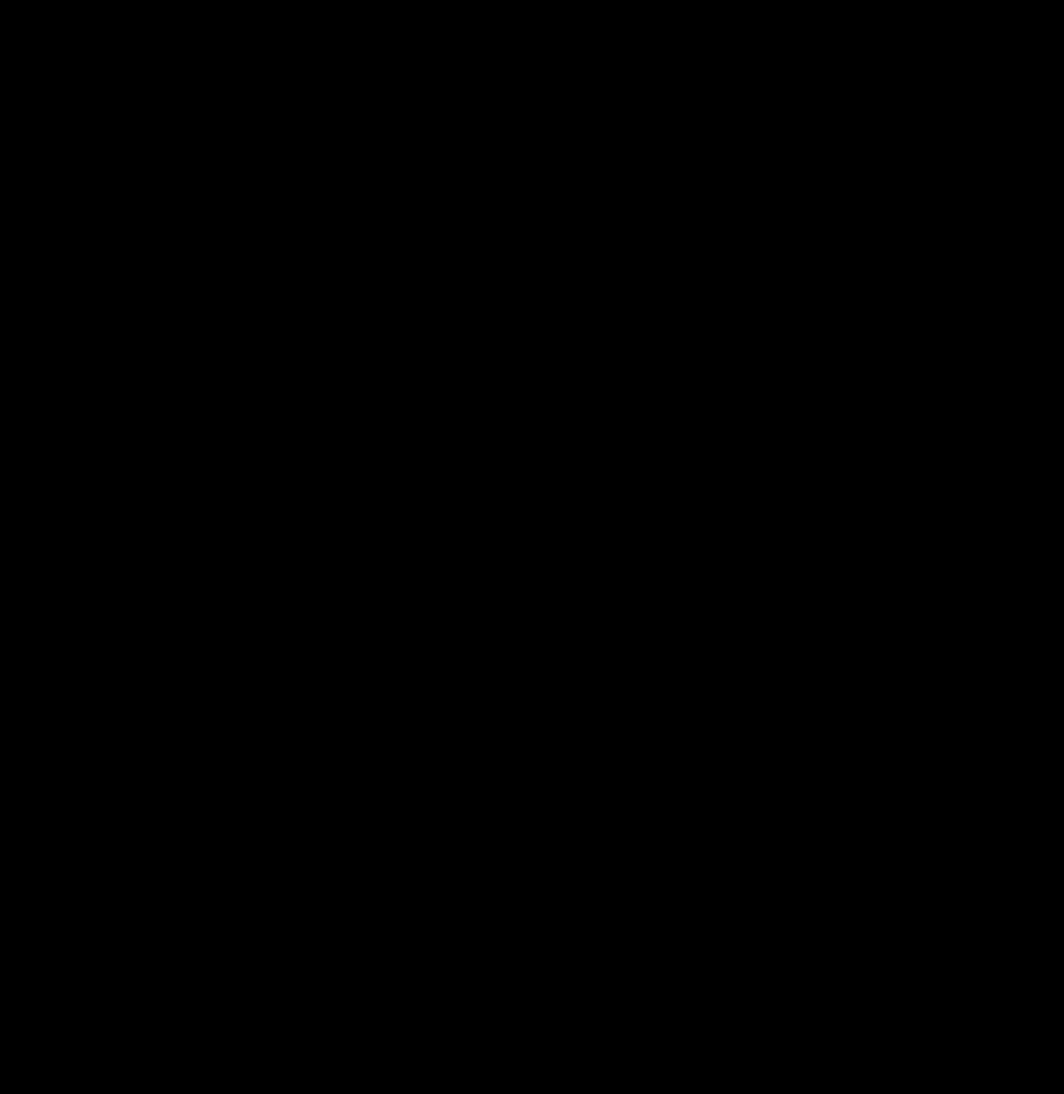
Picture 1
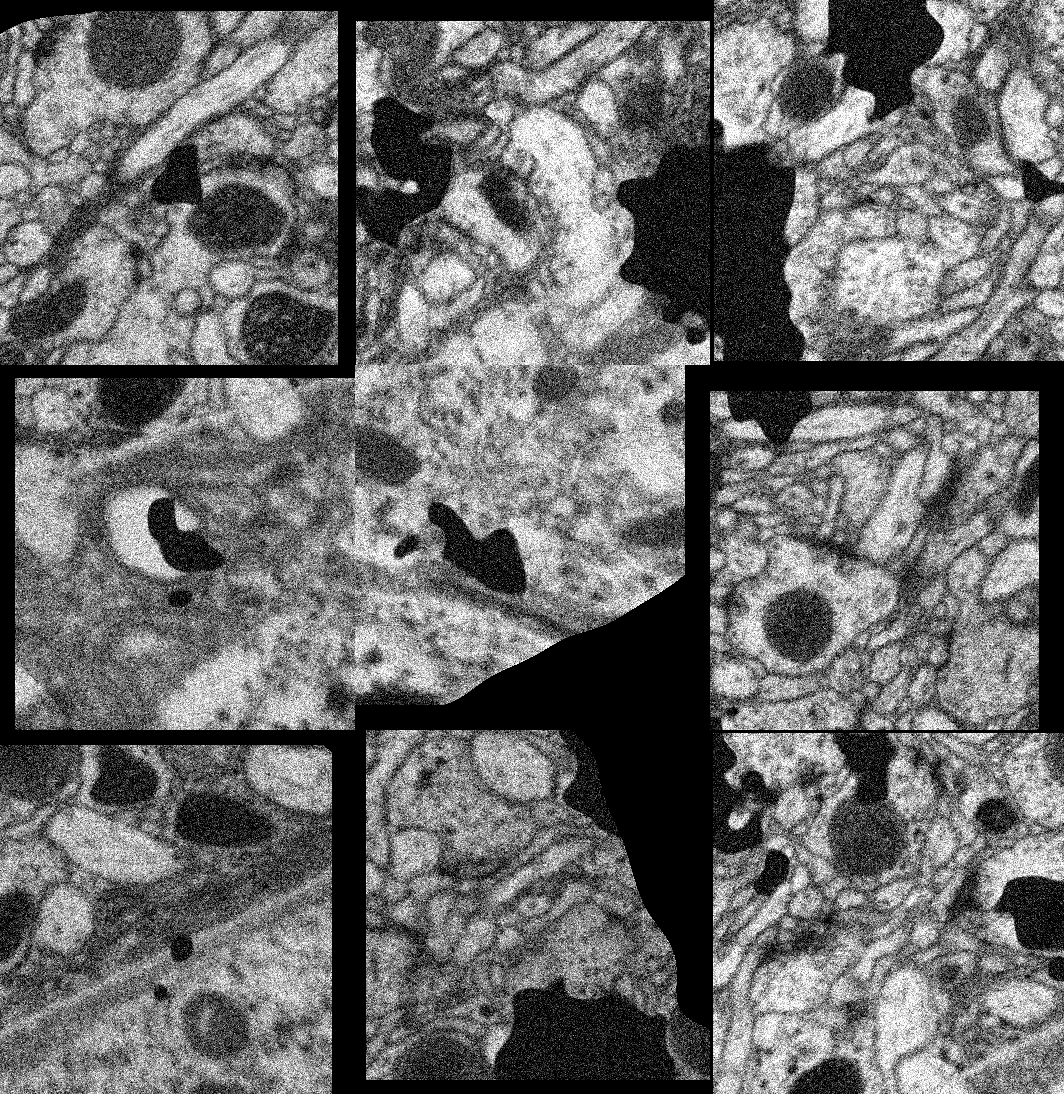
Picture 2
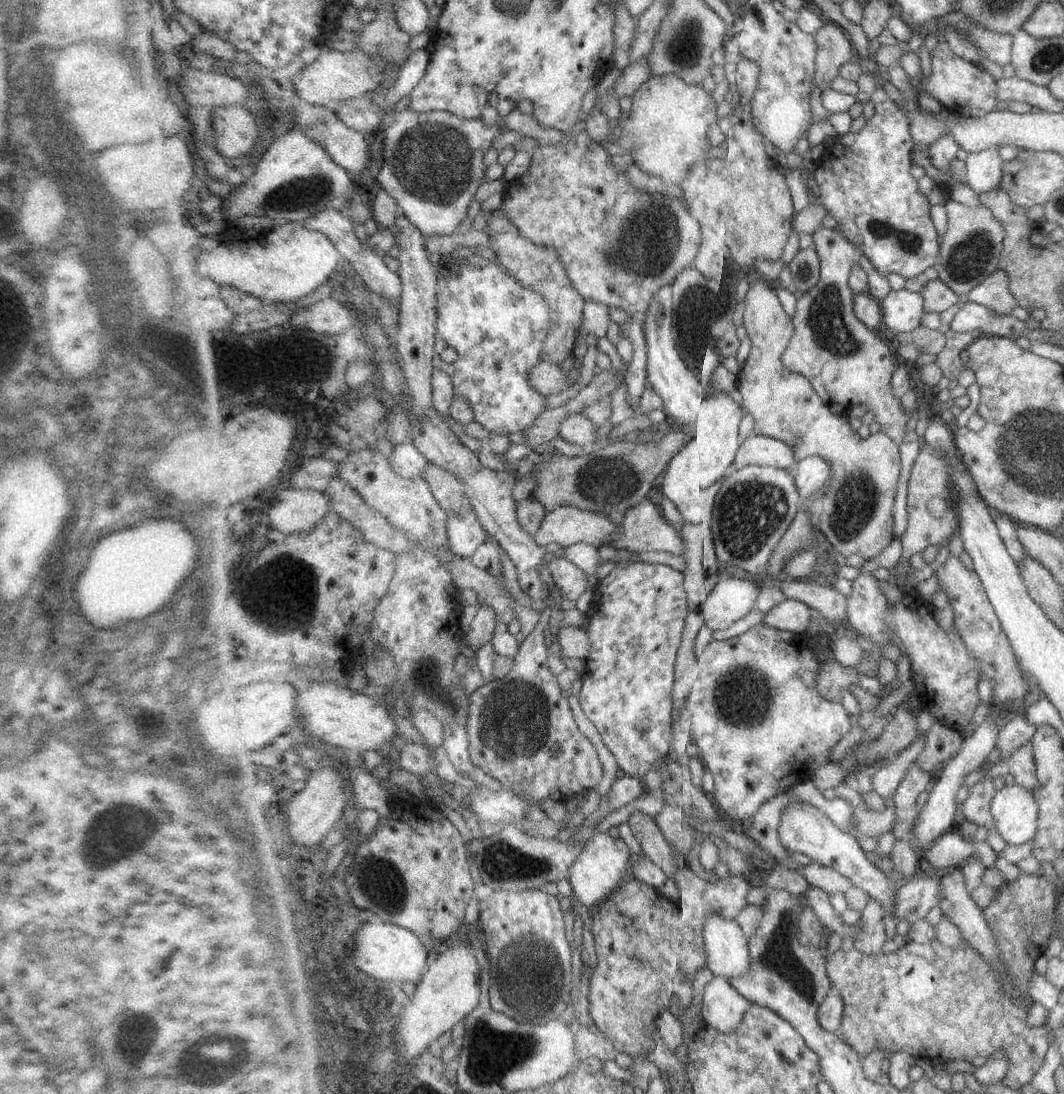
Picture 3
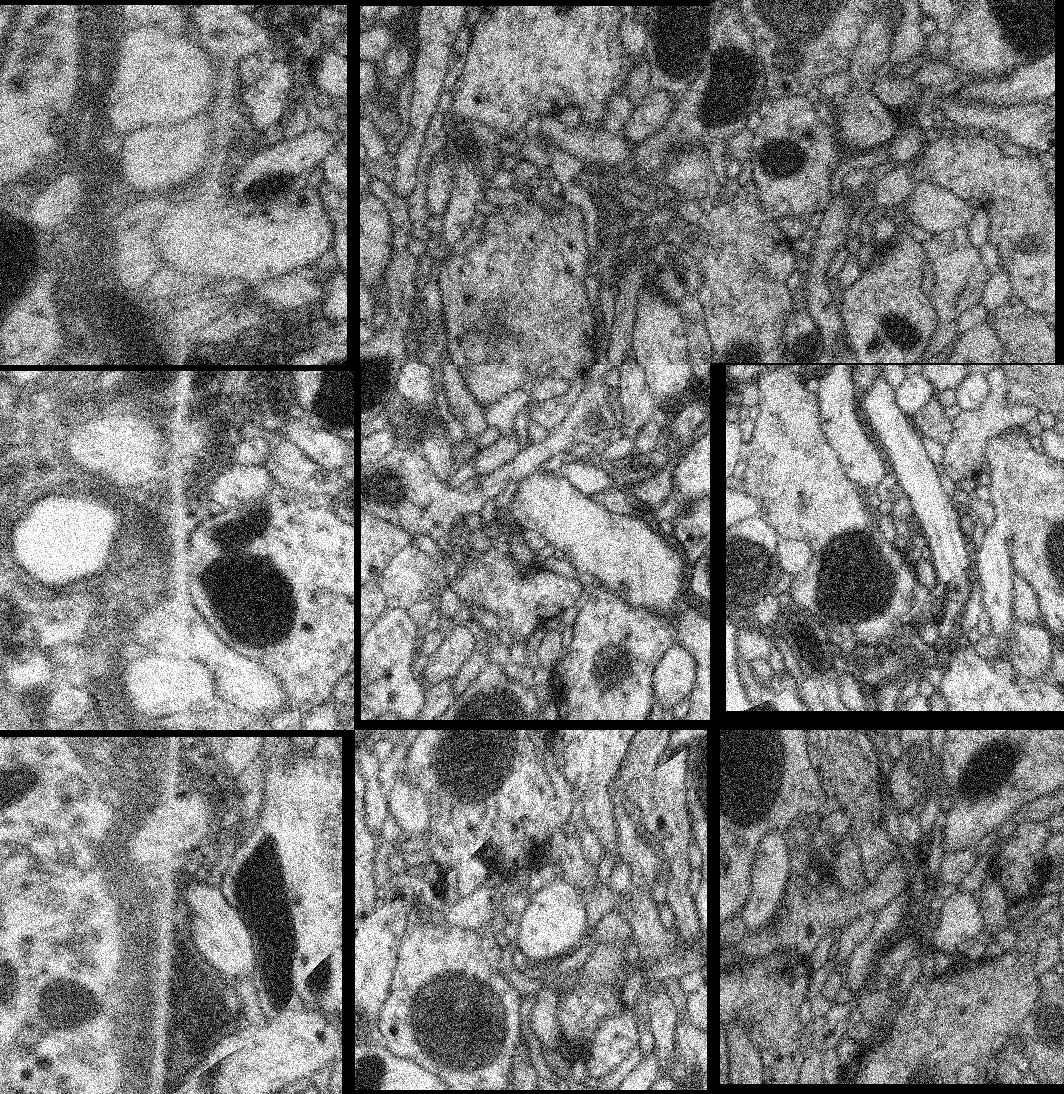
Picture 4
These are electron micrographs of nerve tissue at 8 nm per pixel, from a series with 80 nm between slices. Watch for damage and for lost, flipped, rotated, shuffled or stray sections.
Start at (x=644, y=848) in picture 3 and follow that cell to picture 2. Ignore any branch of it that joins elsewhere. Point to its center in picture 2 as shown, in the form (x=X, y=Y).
(x=889, y=697)

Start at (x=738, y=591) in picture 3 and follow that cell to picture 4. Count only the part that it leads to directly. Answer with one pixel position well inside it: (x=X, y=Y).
(x=676, y=675)

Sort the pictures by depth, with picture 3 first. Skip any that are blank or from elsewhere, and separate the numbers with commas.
3, 2, 4

